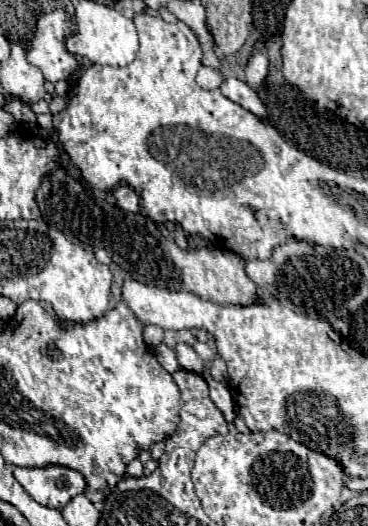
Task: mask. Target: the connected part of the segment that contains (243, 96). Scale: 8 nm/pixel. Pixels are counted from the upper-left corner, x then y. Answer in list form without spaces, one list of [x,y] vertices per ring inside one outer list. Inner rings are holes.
[[[231,76],[231,78],[225,78],[223,84],[221,84],[221,92],[223,92],[223,96],[227,96],[229,100],[241,104],[241,106],[247,108],[249,112],[253,112],[253,114],[257,114],[259,118],[267,120],[267,112],[265,112],[263,102],[259,100],[257,92],[255,92],[247,82],[237,80],[237,78],[233,78],[233,76]]]

